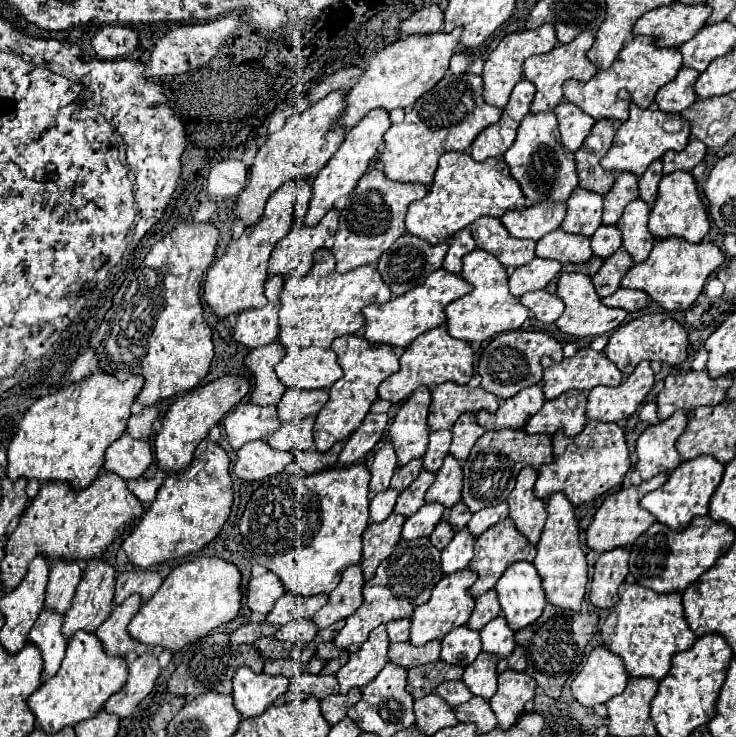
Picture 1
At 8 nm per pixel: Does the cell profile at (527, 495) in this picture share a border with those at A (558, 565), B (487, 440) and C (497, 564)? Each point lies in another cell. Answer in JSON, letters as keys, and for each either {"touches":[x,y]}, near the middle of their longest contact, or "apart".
{"A":{"touches":[544,523]},"B":{"touches":[516,479]},"C":{"touches":[519,532]}}

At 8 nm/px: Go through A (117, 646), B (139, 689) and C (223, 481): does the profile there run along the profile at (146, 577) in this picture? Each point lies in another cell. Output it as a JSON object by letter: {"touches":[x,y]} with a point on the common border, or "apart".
{"A":{"touches":[128,597]},"B":"apart","C":{"touches":[148,569]}}

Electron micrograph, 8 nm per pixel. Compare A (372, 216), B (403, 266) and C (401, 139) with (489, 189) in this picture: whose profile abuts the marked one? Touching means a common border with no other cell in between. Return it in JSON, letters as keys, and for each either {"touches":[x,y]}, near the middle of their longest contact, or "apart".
{"A":{"touches":[408,207]},"B":{"touches":[427,241]},"C":{"touches":[438,162]}}

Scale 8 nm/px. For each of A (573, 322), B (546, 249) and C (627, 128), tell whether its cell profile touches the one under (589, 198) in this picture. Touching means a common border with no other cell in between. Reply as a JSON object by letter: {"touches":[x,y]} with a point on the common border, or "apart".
{"A":"apart","B":{"touches":[574,233]},"C":"apart"}

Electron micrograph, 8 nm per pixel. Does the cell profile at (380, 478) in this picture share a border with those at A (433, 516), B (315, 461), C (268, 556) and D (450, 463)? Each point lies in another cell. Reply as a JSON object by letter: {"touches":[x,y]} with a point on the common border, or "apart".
{"A":"apart","B":"apart","C":{"touches":[369,482]},"D":"apart"}

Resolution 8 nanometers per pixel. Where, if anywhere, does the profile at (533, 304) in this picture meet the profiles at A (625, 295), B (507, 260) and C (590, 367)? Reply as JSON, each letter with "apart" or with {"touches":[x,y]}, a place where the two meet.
{"A":"apart","B":"apart","C":"apart"}

